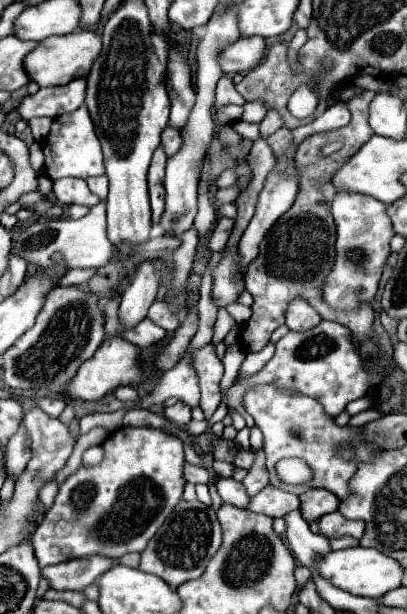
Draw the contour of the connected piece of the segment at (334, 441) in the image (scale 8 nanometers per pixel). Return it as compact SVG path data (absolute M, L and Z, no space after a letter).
M257 385L245 395L245 409L247 413L255 419L255 425L263 433L263 449L267 455L267 471L269 471L269 485L289 491L293 495L301 495L309 491L309 483L303 487L287 487L285 483L279 481L275 473L275 463L283 457L301 457L305 459L313 471L315 477L311 481L313 489L327 489L333 495L339 497L339 501L345 501L351 491L349 491L349 481L357 471L357 461L341 461L335 453L335 447L341 445L341 441L359 441L363 435L361 427L349 427L343 425L339 427L335 423L335 417L327 415L323 405L313 399L313 397L301 397L301 393L289 393L281 391L273 385Z

